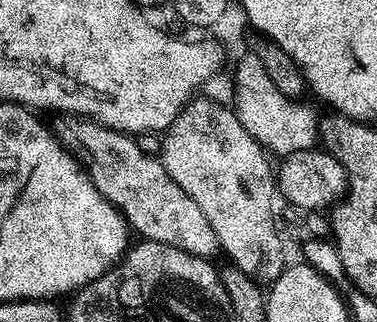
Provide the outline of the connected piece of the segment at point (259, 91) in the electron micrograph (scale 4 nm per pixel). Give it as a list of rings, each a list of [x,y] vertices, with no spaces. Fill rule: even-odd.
[[[251,52],[245,53],[234,70],[234,110],[243,126],[251,136],[269,151],[285,153],[292,144],[300,149],[313,148],[320,138],[320,118],[317,111],[309,104],[286,97],[270,79],[270,74],[258,57]],[[280,120],[288,120],[288,124],[280,124]],[[299,136],[308,136],[308,140],[300,140]]]

